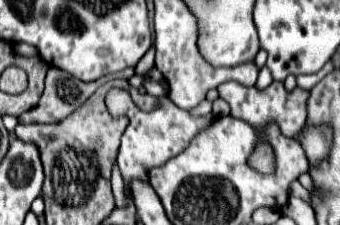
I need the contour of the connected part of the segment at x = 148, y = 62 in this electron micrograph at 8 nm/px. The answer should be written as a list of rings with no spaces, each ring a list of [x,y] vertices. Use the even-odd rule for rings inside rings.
[[[152,44],[150,49],[147,51],[147,54],[139,60],[139,64],[137,64],[137,68],[135,68],[135,72],[137,72],[137,74],[145,75],[151,70],[154,66],[155,51],[155,46]]]

